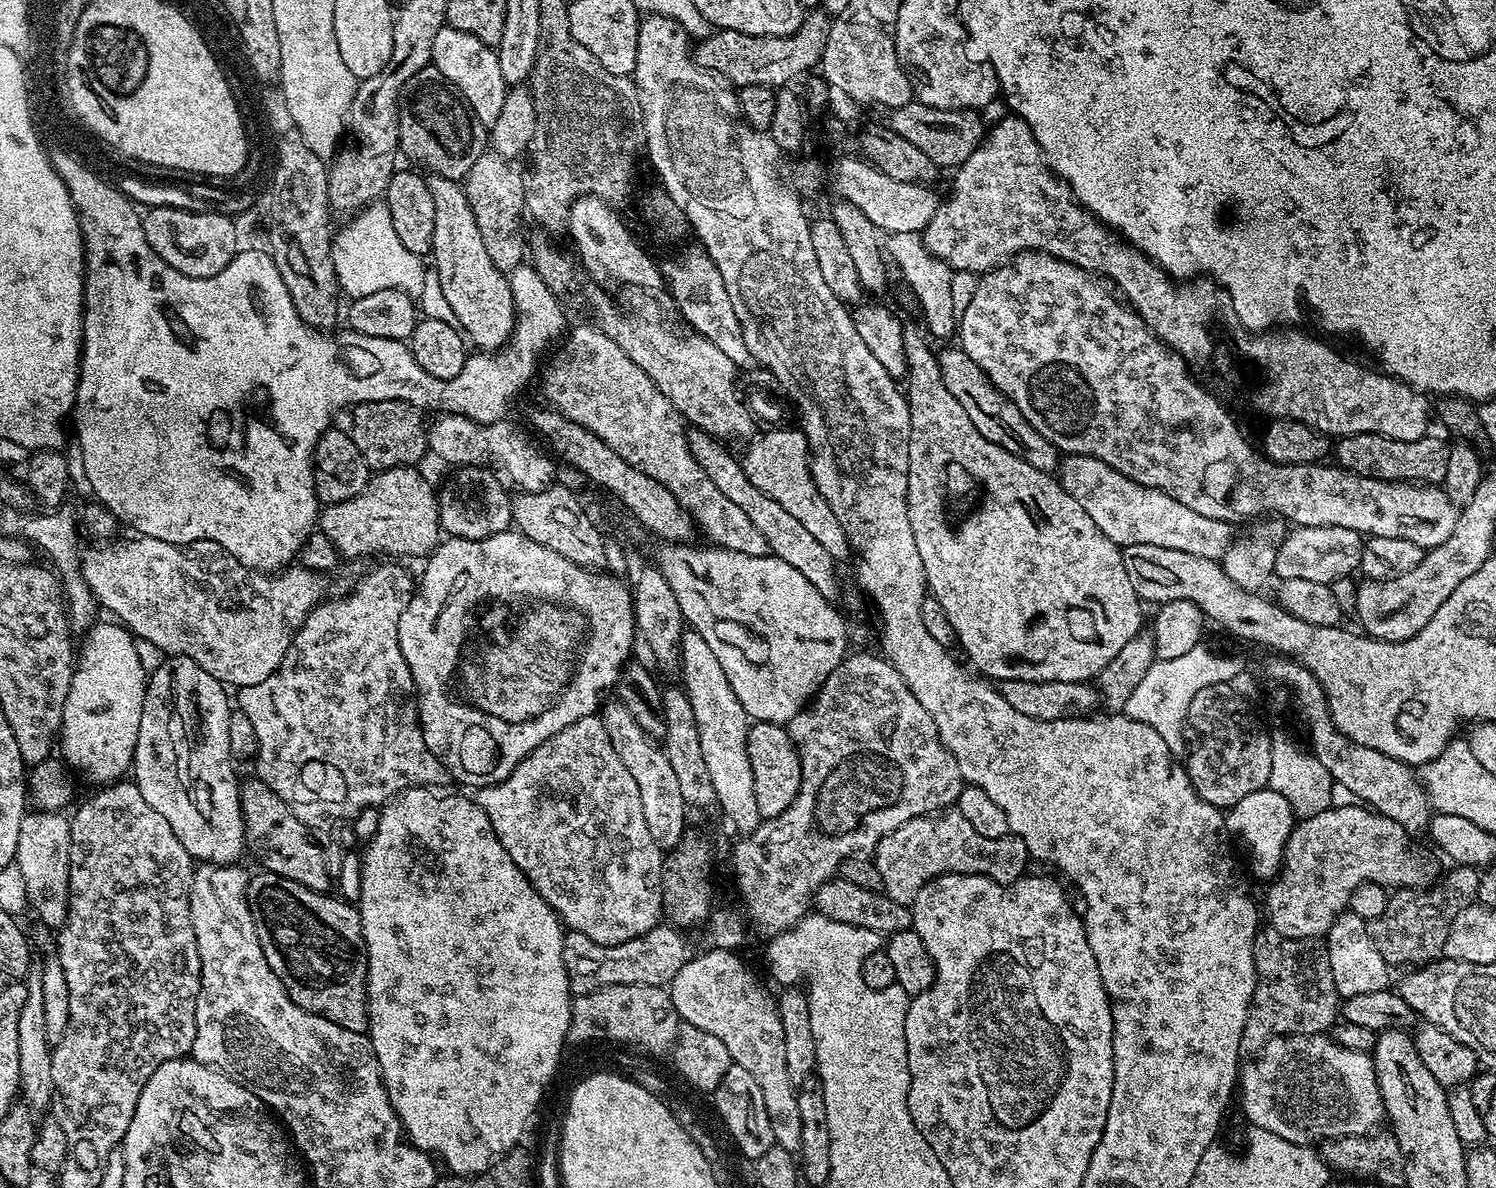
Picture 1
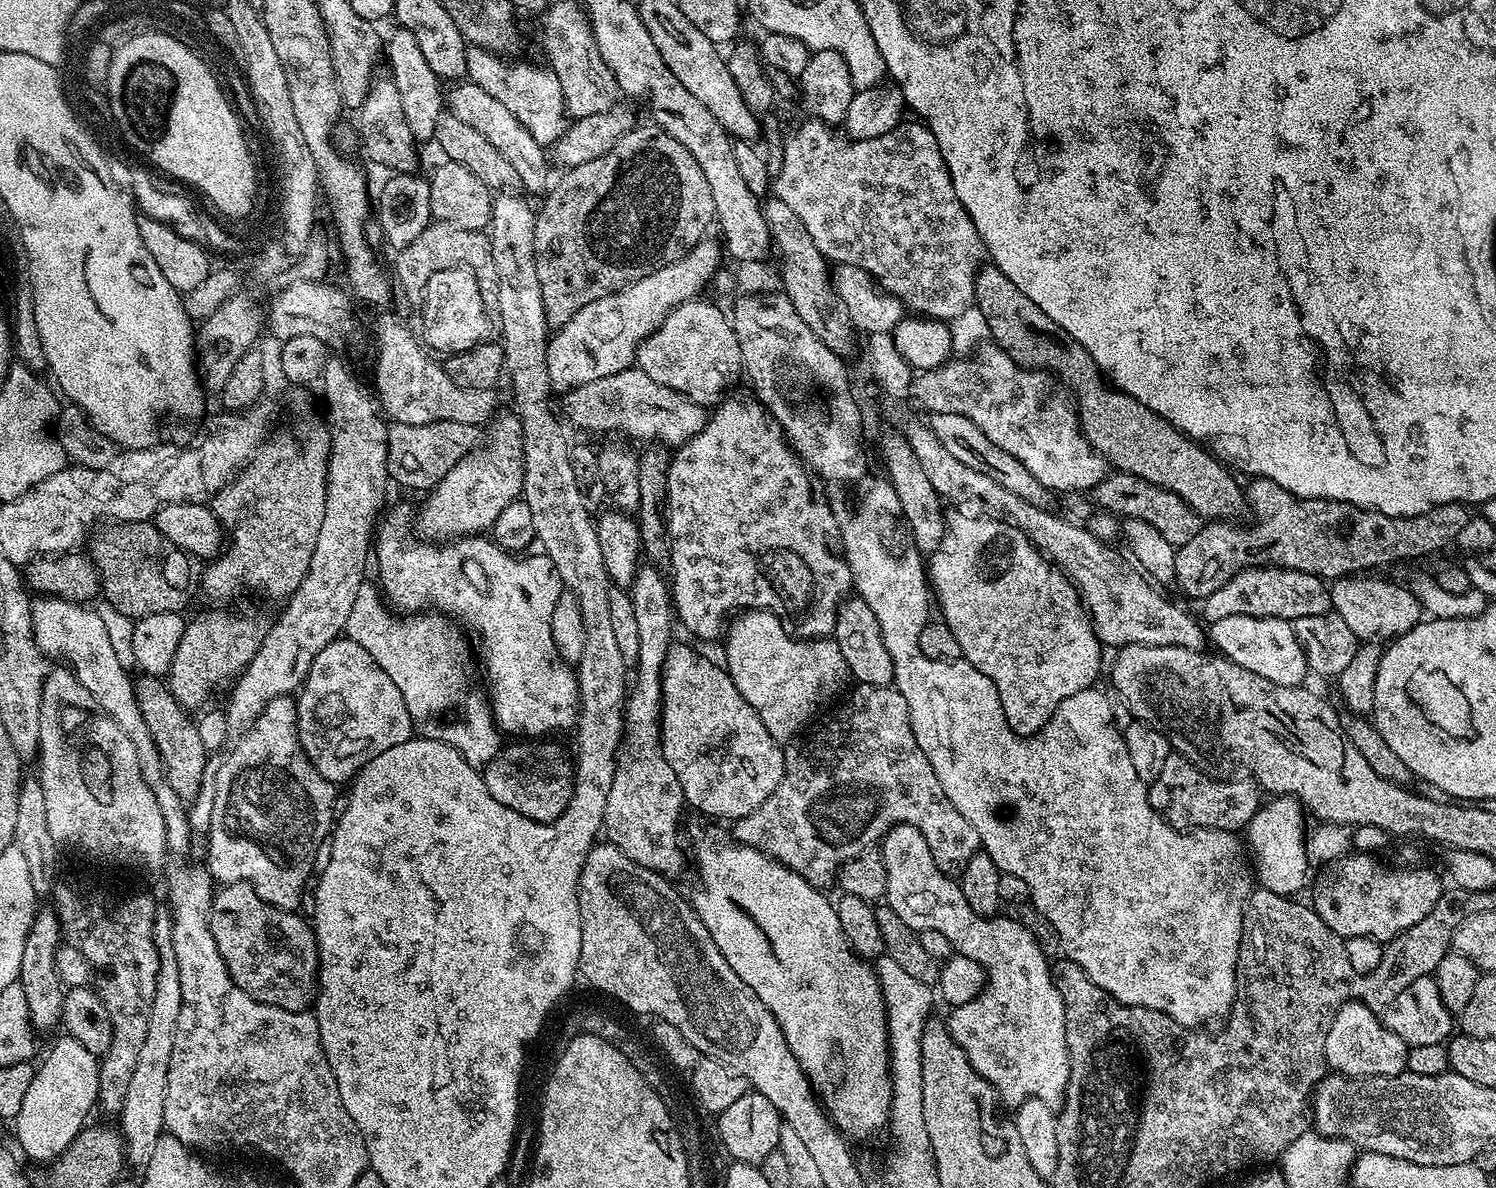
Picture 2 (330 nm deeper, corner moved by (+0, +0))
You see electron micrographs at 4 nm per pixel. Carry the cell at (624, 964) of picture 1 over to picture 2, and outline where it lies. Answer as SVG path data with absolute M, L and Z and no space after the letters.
M856 684L853 689L852 697L841 706L836 720L822 725L817 732L809 731L803 738L789 743L784 748L784 777L778 782L774 794L770 794L770 798L766 798L766 802L762 802L762 806L758 806L758 810L754 810L754 814L746 814L741 820L737 820L731 825L732 839L737 844L745 844L751 848L757 848L759 852L765 852L779 864L786 865L802 878L806 878L806 882L824 890L827 889L826 886L831 880L833 883L837 879L841 866L850 862L855 856L864 855L866 850L873 847L872 843L875 840L876 843L883 841L888 829L893 828L896 824L909 824L920 831L922 838L926 838L926 846L930 846L930 854L934 858L938 870L942 870L950 877L959 877L960 873L966 870L966 862L970 862L970 858L974 858L974 854L981 851L978 830L974 830L974 826L970 826L970 822L966 822L966 818L962 818L962 814L958 814L958 810L954 810L954 802L950 802L950 798L946 798L946 790L942 790L942 786L938 782L938 774L934 774L926 754L922 754L922 750L918 746L918 738L914 738L914 730L910 726L910 710L906 706L906 698L902 698L902 694L894 686Z

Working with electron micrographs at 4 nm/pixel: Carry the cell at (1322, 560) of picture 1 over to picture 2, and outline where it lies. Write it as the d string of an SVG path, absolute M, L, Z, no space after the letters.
M1372 574L1342 576L1331 581L1332 612L1350 626L1360 642L1391 642L1419 624L1422 609L1411 587L1394 584L1390 580L1375 580Z

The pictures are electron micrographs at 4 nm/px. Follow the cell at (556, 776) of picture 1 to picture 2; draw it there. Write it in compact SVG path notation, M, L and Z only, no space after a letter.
M528 738L523 742L512 742L509 746L501 747L500 752L487 766L482 769L482 775L486 782L486 790L502 802L502 806L510 806L510 810L518 810L526 818L534 822L549 824L552 820L557 820L562 811L561 805L556 805L556 800L552 797L552 784L571 785L574 779L574 760L571 755L564 753L564 748L560 744L555 744L552 738Z

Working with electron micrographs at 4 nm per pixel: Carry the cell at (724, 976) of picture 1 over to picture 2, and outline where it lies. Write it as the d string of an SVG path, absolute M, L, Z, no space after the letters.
M642 566L636 572L636 576L632 579L630 595L632 597L632 609L634 610L634 622L638 622L638 658L634 665L634 680L636 676L636 685L631 685L630 691L626 696L624 706L624 739L620 741L620 751L616 754L616 769L614 770L614 786L610 786L610 798L606 798L606 814L604 815L603 831L608 832L607 839L618 850L622 850L622 854L626 854L626 858L630 858L634 862L638 862L638 866L646 866L650 870L659 872L661 876L669 878L675 877L675 872L680 872L684 868L684 852L680 849L680 815L686 812L686 801L684 799L684 791L682 790L682 782L678 782L678 774L674 774L674 766L670 766L670 762L666 760L664 746L662 743L662 735L660 732L660 713L664 710L664 699L662 698L662 678L664 677L664 663L668 657L668 649L674 643L672 637L672 624L674 625L674 609L672 607L672 594L669 583L666 581L659 567Z

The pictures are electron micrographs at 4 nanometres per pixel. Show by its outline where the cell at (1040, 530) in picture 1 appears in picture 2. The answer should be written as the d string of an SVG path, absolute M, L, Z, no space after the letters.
M951 513L938 550L927 561L926 575L935 603L940 603L939 615L958 638L961 657L994 682L1010 730L1019 736L1037 736L1070 694L1097 683L1102 645L1076 585L1050 563L1021 528L1003 518L984 519L988 520Z

